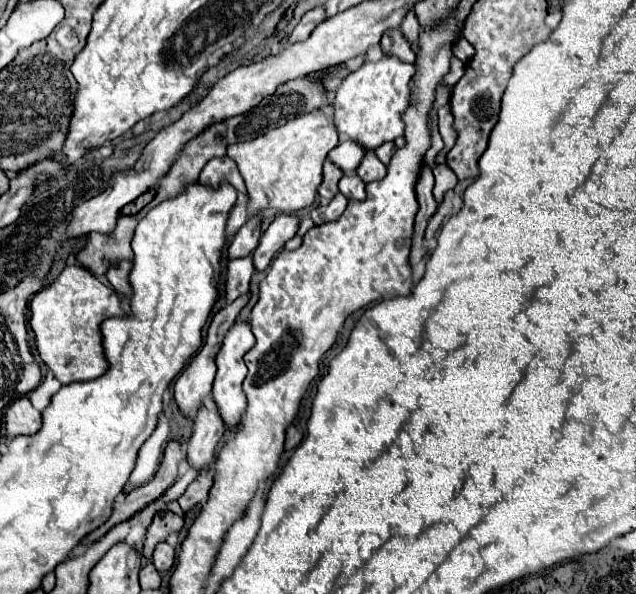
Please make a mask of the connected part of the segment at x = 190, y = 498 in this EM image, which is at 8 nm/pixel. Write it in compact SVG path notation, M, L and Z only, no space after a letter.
M207 473L207 475L199 477L197 481L193 481L193 483L187 487L185 495L179 497L181 509L183 509L183 511L189 511L189 509L191 509L193 505L197 505L199 501L203 503L203 501L209 497L211 487L213 487L213 473Z

